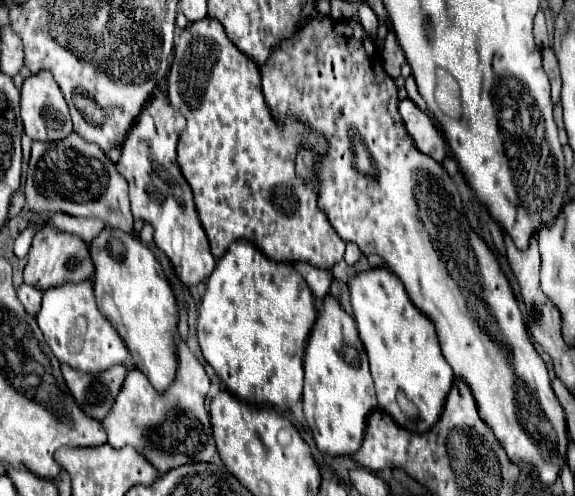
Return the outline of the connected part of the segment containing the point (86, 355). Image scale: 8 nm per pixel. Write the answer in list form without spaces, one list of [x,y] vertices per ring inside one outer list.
[[[90,279],[80,283],[62,283],[46,289],[36,321],[58,361],[86,373],[100,373],[110,365],[124,363],[130,355],[122,337],[98,311]]]

